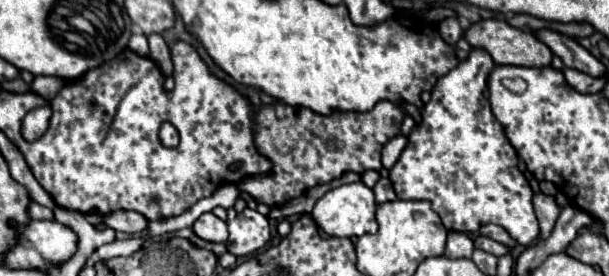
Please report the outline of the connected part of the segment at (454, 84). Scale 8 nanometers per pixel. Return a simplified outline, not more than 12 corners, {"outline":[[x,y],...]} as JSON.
{"outline":[[487,51],[437,81],[391,167],[447,231],[539,239],[485,97]]}

